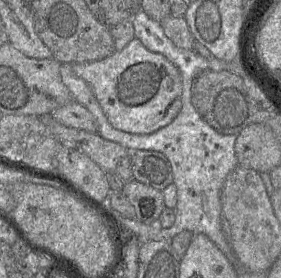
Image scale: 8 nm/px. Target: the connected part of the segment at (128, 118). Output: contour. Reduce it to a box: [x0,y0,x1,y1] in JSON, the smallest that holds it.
[72,37,182,134]

